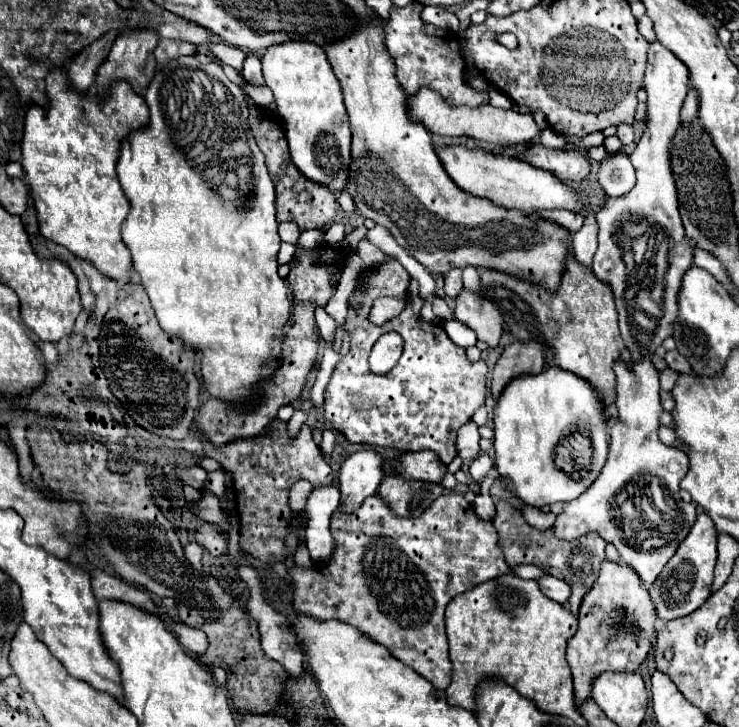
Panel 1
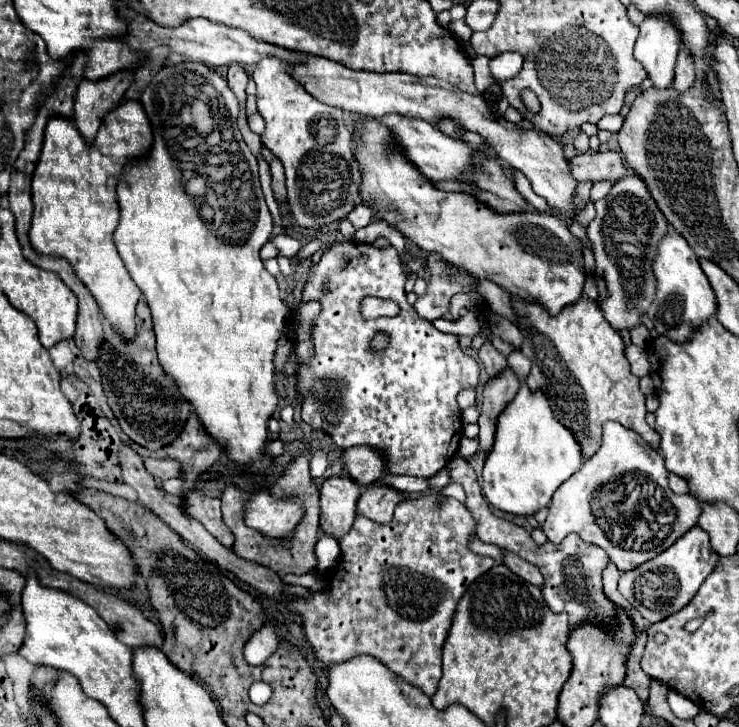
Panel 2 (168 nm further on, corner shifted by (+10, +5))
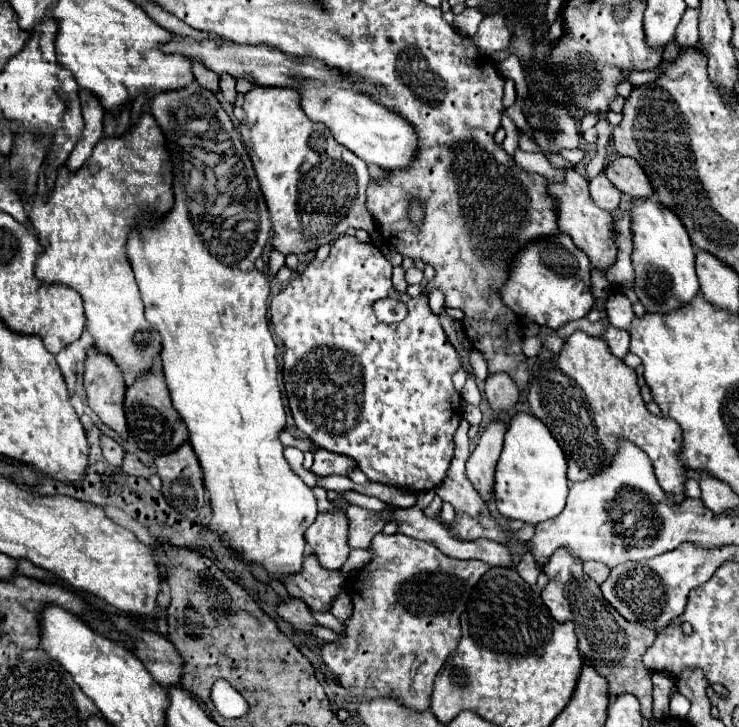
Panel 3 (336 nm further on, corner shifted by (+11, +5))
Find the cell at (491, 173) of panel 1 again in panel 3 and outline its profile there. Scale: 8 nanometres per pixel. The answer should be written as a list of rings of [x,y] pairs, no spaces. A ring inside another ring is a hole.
[[[306,82],[304,86],[296,86],[302,96],[304,112],[314,120],[322,122],[330,128],[336,142],[344,144],[356,156],[360,156],[368,164],[376,164],[384,170],[404,170],[412,166],[416,160],[416,152],[420,150],[416,130],[410,122],[404,120],[398,112],[374,102],[368,94],[344,88],[328,88],[316,82]]]

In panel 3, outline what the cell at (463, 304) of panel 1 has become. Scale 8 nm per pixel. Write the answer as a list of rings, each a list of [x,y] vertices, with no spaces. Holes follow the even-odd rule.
[[[506,372],[488,374],[484,392],[486,392],[486,398],[488,398],[494,412],[510,410],[518,402],[518,396],[520,396],[516,382]]]

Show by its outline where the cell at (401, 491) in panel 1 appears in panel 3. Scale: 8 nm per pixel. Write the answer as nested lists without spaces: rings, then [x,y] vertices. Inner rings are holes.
[[[350,504],[346,508],[346,516],[350,520],[350,530],[348,530],[348,544],[352,548],[368,548],[372,538],[382,532],[386,526],[386,520],[382,518],[386,512],[374,512],[362,506]]]

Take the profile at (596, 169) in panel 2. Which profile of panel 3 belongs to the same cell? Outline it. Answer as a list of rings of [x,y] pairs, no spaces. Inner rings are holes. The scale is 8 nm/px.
[[[626,156],[616,158],[604,168],[604,174],[608,174],[608,180],[612,182],[612,186],[624,194],[630,194],[636,198],[652,196],[650,180],[646,178],[640,164],[632,158],[626,158]]]

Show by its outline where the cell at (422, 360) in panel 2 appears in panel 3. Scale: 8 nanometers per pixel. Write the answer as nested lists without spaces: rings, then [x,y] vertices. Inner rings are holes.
[[[342,236],[332,244],[330,256],[320,262],[320,260],[312,260],[306,270],[302,274],[298,274],[296,278],[292,278],[292,282],[288,284],[286,290],[282,290],[270,304],[270,322],[274,326],[274,334],[284,342],[286,346],[286,354],[284,354],[284,388],[286,388],[286,396],[288,396],[288,406],[292,410],[292,416],[296,420],[298,430],[302,430],[318,448],[324,448],[328,452],[336,452],[336,454],[344,454],[356,460],[358,468],[372,480],[372,482],[380,482],[380,484],[390,484],[390,486],[400,486],[408,492],[426,492],[436,488],[450,466],[452,454],[454,454],[454,432],[462,420],[462,412],[460,412],[460,396],[454,390],[452,384],[452,376],[462,368],[462,360],[458,356],[458,352],[454,350],[454,346],[450,344],[448,336],[444,334],[440,320],[430,312],[428,308],[428,298],[424,294],[420,294],[418,298],[410,298],[408,294],[400,294],[396,292],[394,284],[392,284],[392,264],[390,260],[384,258],[384,254],[370,242],[362,244],[360,240],[356,240],[356,236]],[[380,298],[396,298],[400,302],[404,302],[408,306],[408,316],[402,322],[396,324],[382,324],[376,320],[372,308],[368,308],[368,302],[376,302]]]

